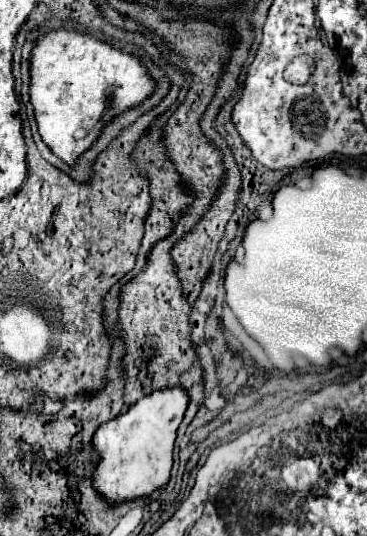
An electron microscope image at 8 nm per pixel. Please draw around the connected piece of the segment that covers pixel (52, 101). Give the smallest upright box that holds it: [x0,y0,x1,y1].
[29,25,155,165]

